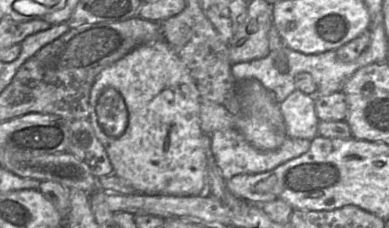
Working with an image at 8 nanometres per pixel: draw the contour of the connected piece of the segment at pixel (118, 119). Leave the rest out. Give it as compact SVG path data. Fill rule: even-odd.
M160 39L137 47L119 61L105 68L97 76L90 93L88 119L109 156L114 174L126 180L136 189L138 194L147 196L198 196L204 194L208 186L207 158L204 147L204 133L200 124L200 109L201 96L188 67L168 43Z

